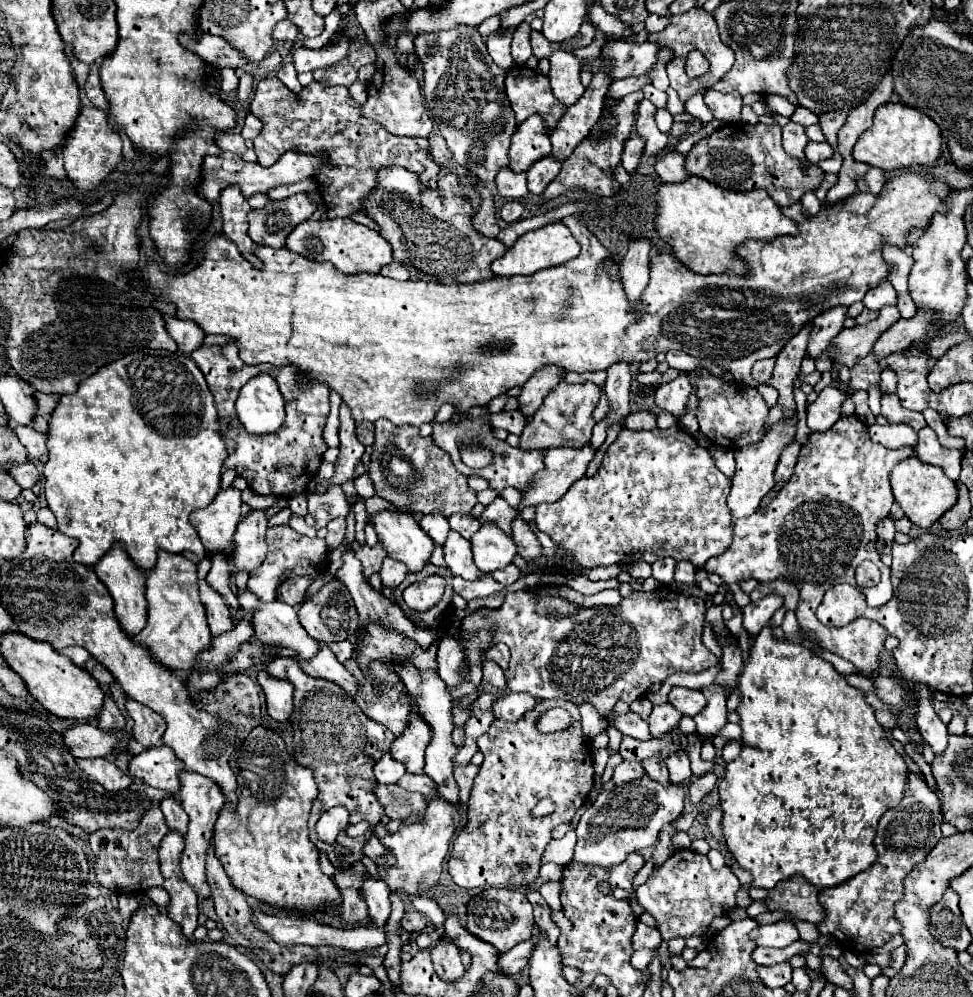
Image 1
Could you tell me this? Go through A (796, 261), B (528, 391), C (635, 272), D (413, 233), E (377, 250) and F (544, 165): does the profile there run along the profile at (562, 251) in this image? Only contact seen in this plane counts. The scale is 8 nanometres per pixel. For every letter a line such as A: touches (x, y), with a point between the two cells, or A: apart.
A: touches (550, 266)
B: apart
C: apart
D: touches (494, 260)
E: apart
F: apart

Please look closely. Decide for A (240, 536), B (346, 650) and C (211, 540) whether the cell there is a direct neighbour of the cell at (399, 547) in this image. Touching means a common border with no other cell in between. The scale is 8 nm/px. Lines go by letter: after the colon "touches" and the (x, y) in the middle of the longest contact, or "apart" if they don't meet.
A: apart
B: apart
C: apart

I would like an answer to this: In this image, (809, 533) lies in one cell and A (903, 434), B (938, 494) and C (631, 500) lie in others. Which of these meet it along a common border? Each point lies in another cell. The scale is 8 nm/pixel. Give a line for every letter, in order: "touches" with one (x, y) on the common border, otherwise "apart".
A: touches (883, 445)
B: touches (890, 474)
C: touches (726, 548)

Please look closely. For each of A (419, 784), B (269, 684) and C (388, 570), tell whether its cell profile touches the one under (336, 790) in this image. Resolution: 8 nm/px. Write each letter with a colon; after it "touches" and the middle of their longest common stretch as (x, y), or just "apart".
A: apart
B: touches (290, 683)
C: apart

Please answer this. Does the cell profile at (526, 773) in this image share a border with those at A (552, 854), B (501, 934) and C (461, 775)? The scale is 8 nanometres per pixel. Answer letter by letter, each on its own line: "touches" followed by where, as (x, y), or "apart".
A: touches (543, 851)
B: touches (500, 887)
C: touches (471, 789)

